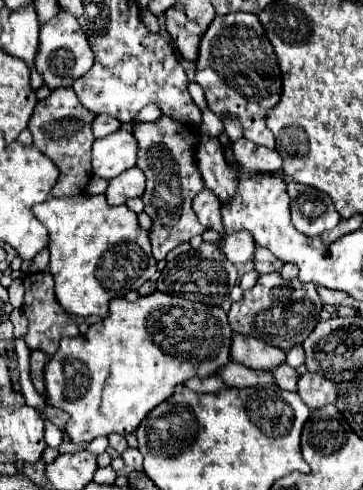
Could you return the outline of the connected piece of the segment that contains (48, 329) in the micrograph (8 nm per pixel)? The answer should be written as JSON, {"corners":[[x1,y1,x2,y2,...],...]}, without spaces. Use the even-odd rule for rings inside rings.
{"corners":[[49,272,33,274,25,278,25,302,23,302,23,312,29,320,29,330,25,334,25,342,29,348,41,348,47,354,53,354,57,350,57,344,63,336,77,336,77,324,73,318,57,304,53,296,53,276]]}

